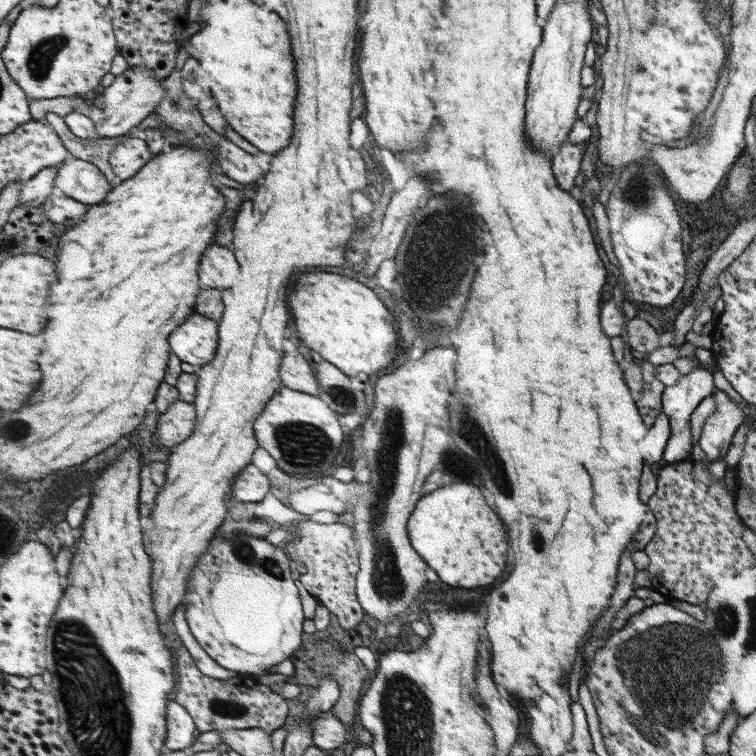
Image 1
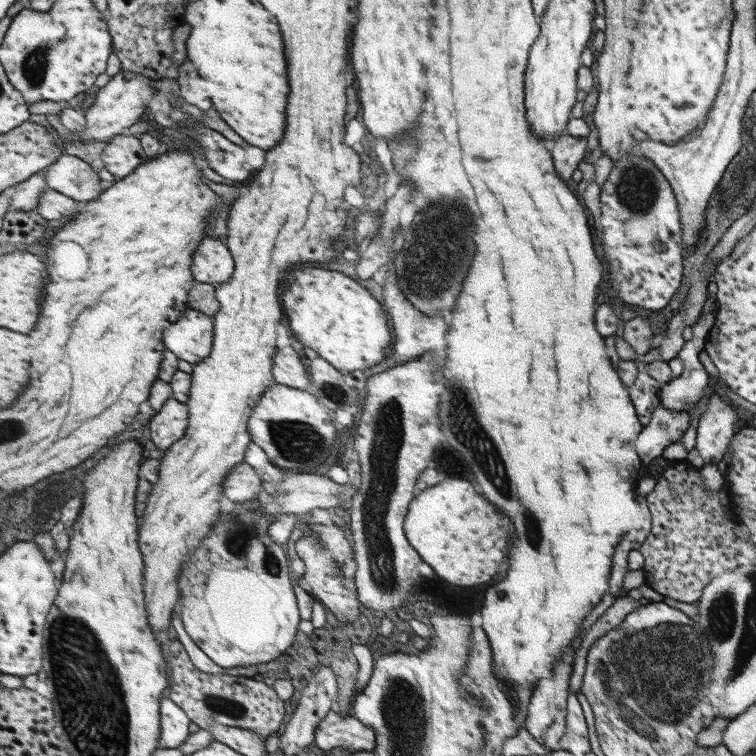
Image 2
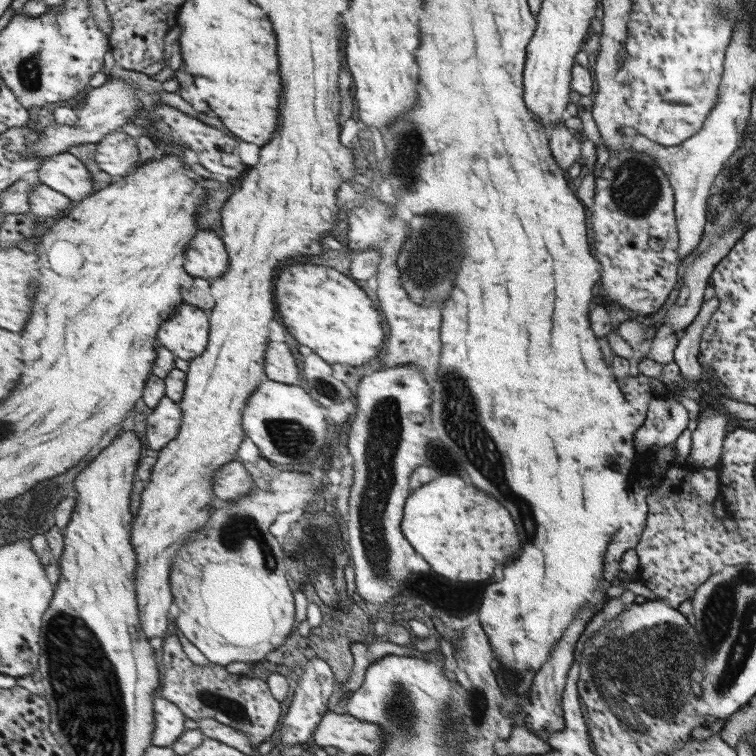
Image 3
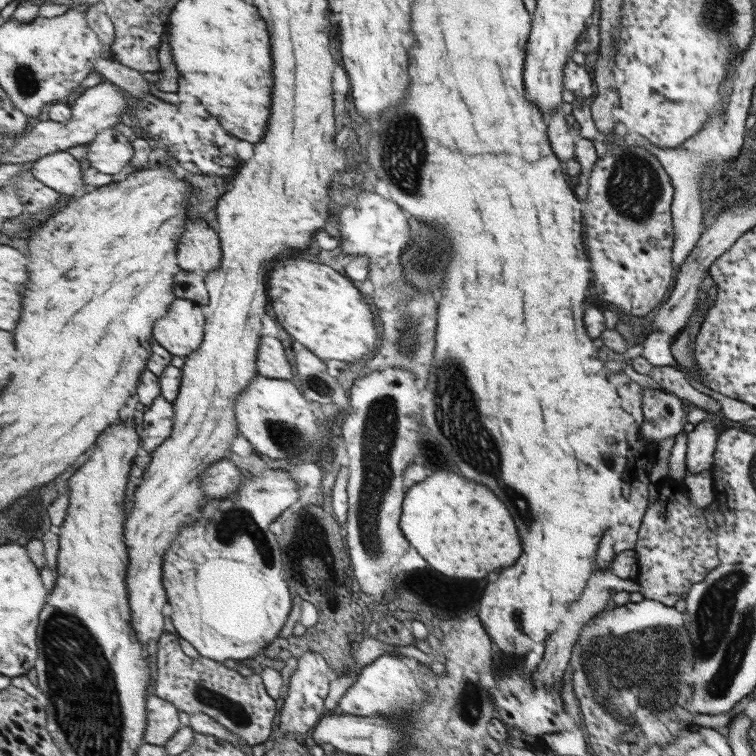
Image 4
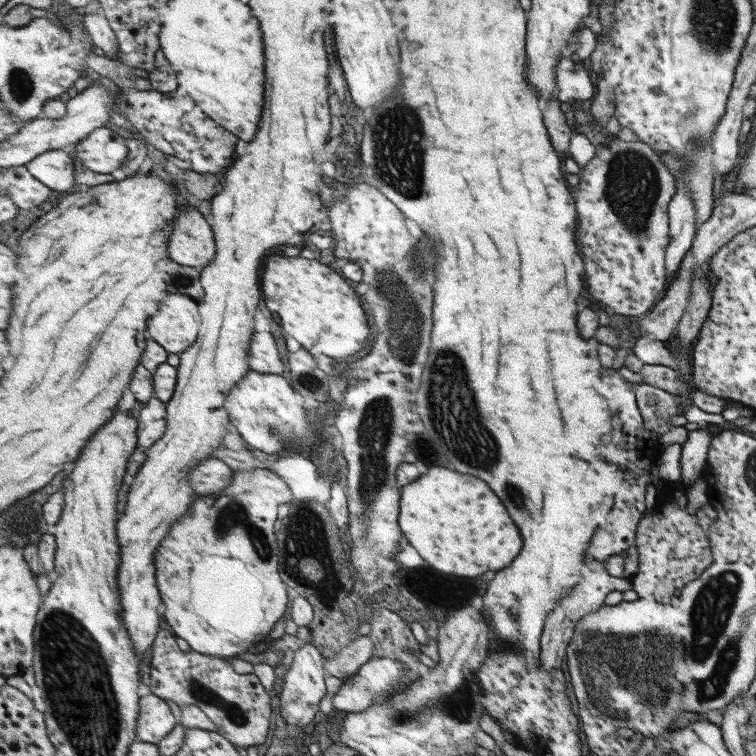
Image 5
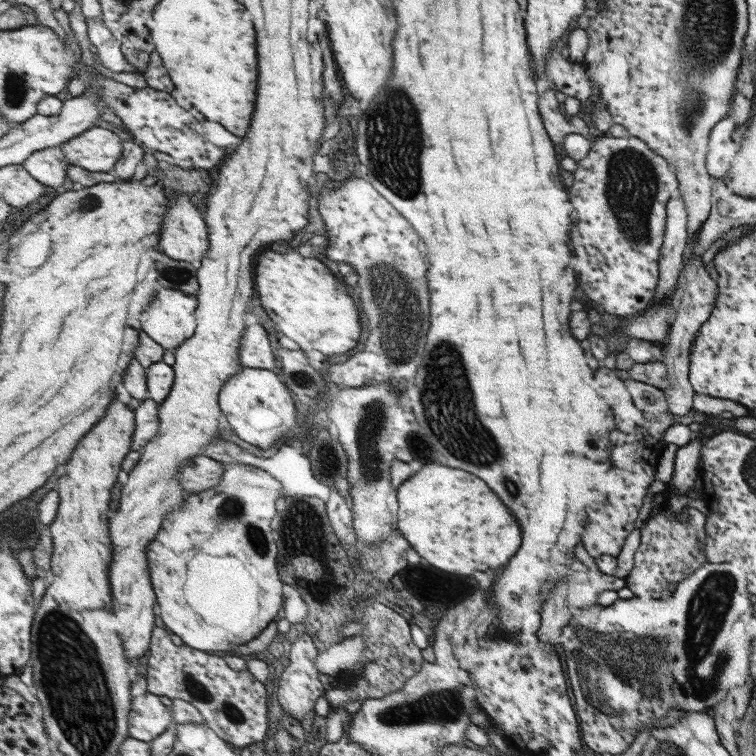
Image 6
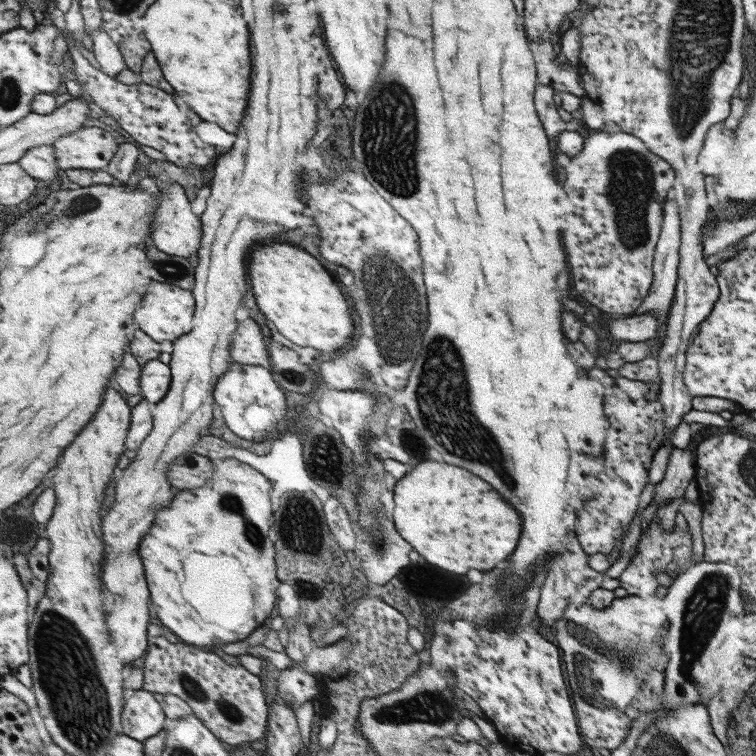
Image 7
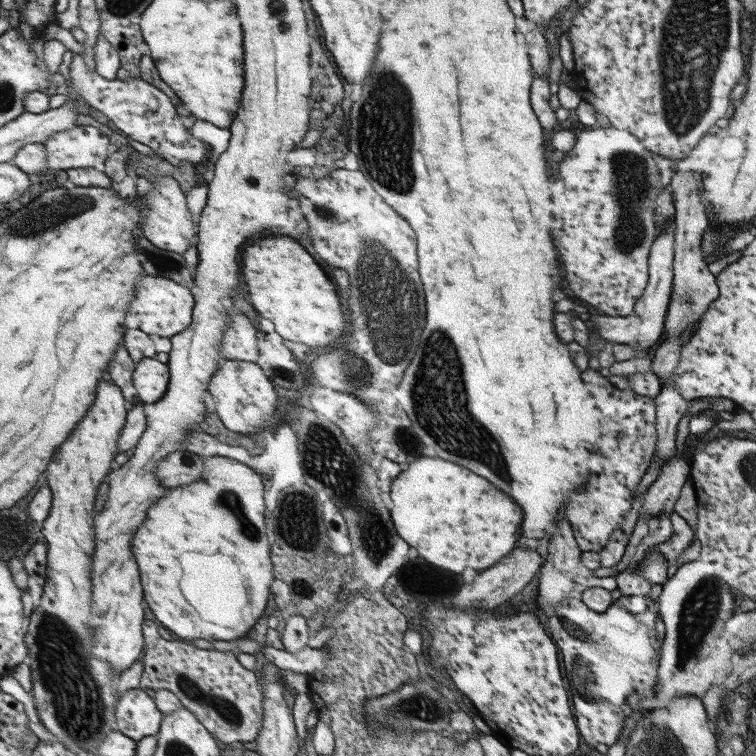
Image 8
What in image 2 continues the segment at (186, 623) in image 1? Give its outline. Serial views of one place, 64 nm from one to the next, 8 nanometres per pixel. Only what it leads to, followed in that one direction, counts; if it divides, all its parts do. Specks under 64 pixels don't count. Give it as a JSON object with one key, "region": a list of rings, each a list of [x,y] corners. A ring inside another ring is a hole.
{"region":[[[178,611],[176,616],[172,618],[172,630],[175,638],[179,639],[182,644],[188,650],[192,662],[199,666],[200,670],[208,671],[210,674],[226,674],[232,676],[246,676],[253,677],[257,674],[268,673],[269,671],[276,671],[279,669],[285,669],[286,659],[282,655],[278,660],[274,662],[266,662],[266,664],[256,664],[256,666],[236,666],[236,668],[224,668],[220,666],[202,647],[192,638],[192,635],[186,628],[183,614]]]}

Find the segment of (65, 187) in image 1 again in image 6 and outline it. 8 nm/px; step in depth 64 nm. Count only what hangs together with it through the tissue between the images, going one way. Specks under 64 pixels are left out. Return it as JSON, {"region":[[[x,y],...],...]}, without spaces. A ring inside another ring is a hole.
{"region":[[[62,147],[39,150],[23,165],[49,188],[60,188],[68,182],[71,162]]]}

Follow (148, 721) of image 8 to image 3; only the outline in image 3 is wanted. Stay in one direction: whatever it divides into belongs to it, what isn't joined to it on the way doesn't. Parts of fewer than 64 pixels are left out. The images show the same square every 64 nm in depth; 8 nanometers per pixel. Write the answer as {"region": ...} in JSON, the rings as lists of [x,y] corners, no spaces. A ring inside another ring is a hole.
{"region":[[[164,696],[156,699],[156,720],[156,746],[174,747],[188,730],[187,714],[175,702]]]}

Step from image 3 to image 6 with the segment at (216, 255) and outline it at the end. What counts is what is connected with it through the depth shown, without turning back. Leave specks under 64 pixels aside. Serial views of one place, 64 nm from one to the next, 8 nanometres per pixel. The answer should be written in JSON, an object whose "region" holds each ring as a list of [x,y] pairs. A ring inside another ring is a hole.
{"region":[[[182,192],[177,201],[171,203],[168,211],[161,244],[166,255],[171,258],[202,264],[211,249],[211,227],[208,224],[204,208],[199,208],[190,195]]]}

